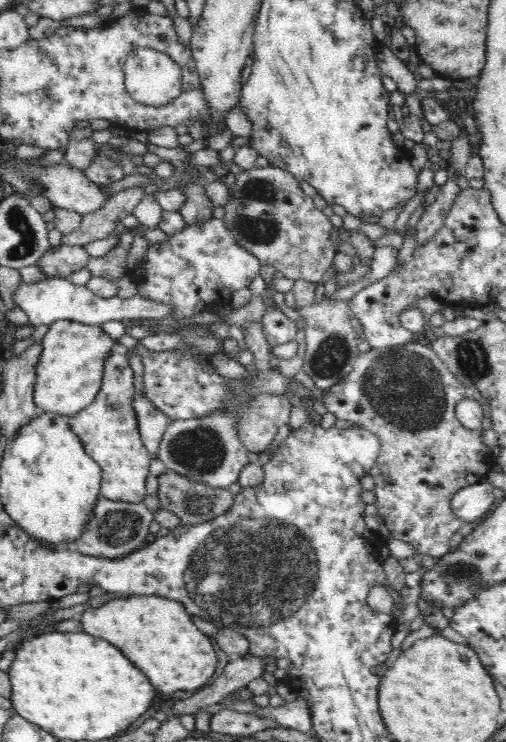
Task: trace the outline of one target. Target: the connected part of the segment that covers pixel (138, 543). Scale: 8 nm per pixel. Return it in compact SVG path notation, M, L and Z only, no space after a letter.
M101 495L95 504L93 514L94 516L86 526L84 534L80 533L79 537L70 541L65 548L95 557L102 556L111 559L123 557L144 546L144 540L150 534L148 528L150 528L152 520L154 520L153 513L143 502L134 504L114 501Z

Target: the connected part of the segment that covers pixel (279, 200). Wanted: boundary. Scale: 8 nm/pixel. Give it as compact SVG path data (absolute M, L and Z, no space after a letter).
M268 166L267 168L252 168L236 176L236 182L229 186L230 199L223 207L226 215L222 219L236 241L246 251L254 254L263 265L273 266L290 280L308 280L319 282L324 272L333 264L337 254L335 242L331 241L333 225L322 210L316 207L313 199L304 194L297 179L282 168Z

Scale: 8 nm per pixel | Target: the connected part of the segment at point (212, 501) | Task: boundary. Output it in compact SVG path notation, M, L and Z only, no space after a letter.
M167 469L164 474L160 474L157 479L158 492L156 492L156 496L161 508L178 515L184 525L197 525L209 521L232 508L234 495L226 488L212 488L201 482L194 482L187 476L182 476L170 469Z

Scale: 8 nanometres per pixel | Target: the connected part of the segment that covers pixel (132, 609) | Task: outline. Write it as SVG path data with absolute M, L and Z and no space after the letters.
M121 595L98 608L89 607L80 620L83 630L94 637L103 638L116 646L146 677L157 692L172 695L177 691L202 689L210 682L217 666L216 650L207 634L195 625L194 617L180 601L158 595Z

